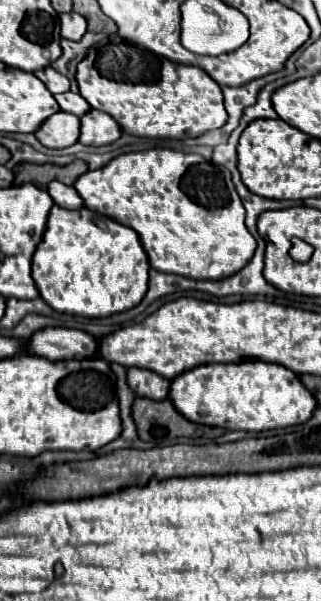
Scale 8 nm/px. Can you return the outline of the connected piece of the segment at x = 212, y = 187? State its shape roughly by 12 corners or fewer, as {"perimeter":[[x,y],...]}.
{"perimeter":[[173,149],[83,173],[151,267],[223,279],[255,239],[231,173]]}

